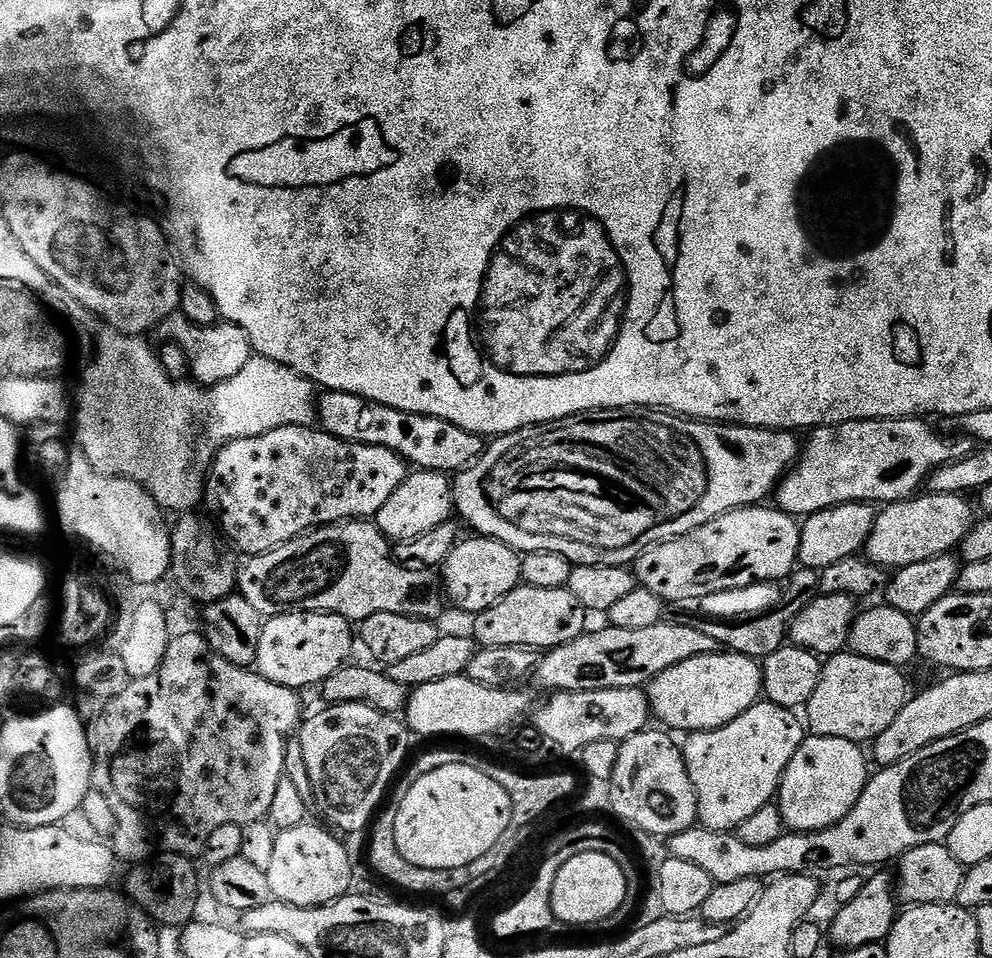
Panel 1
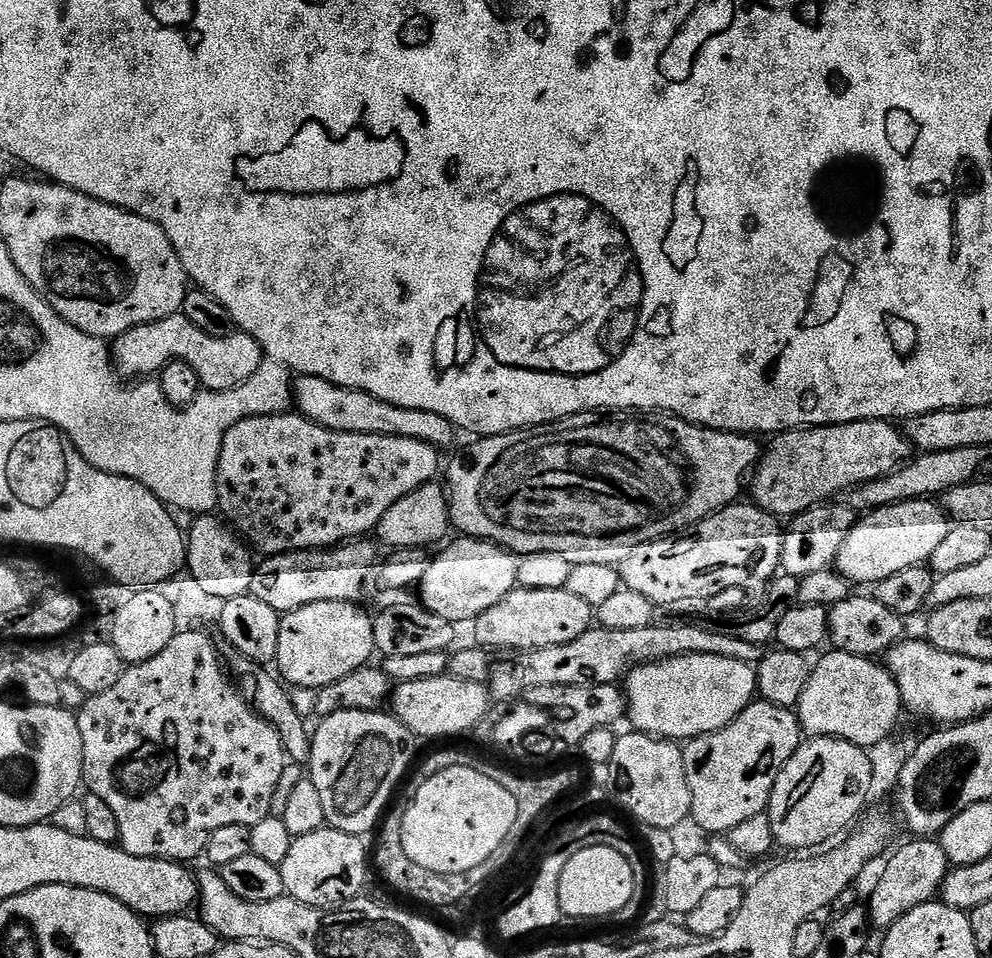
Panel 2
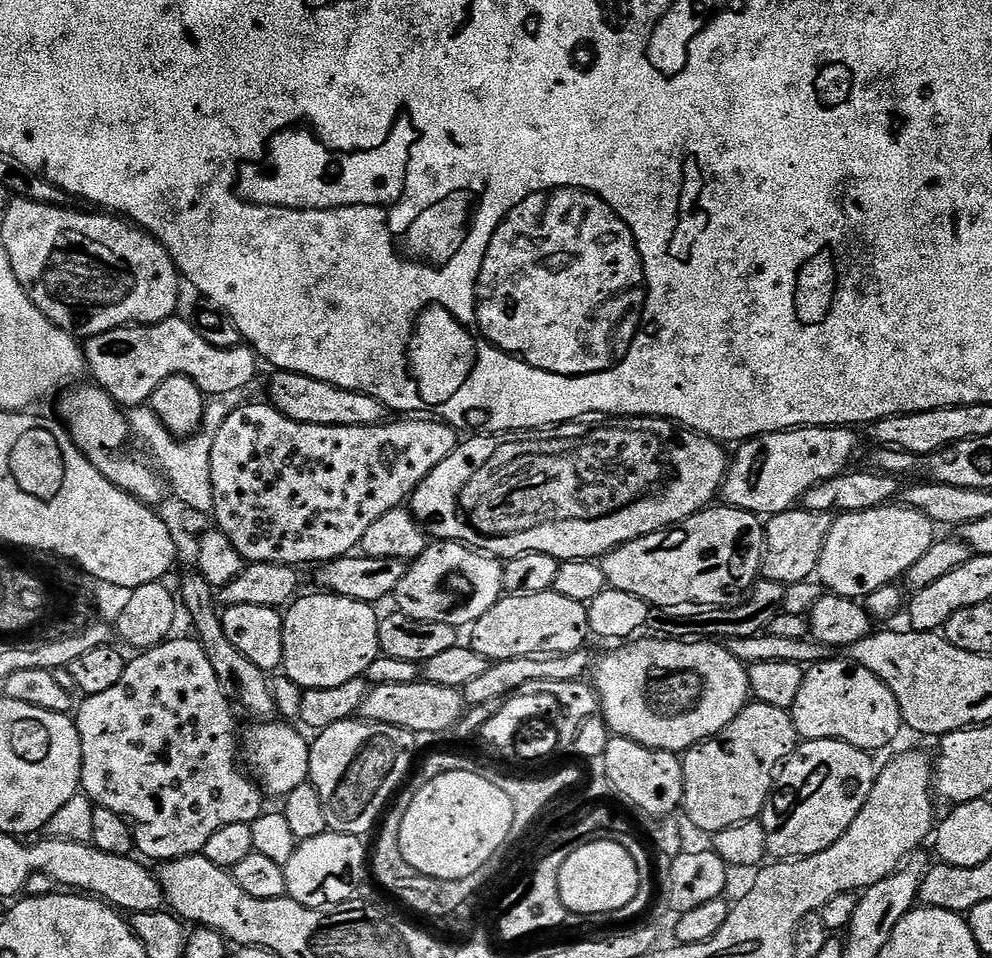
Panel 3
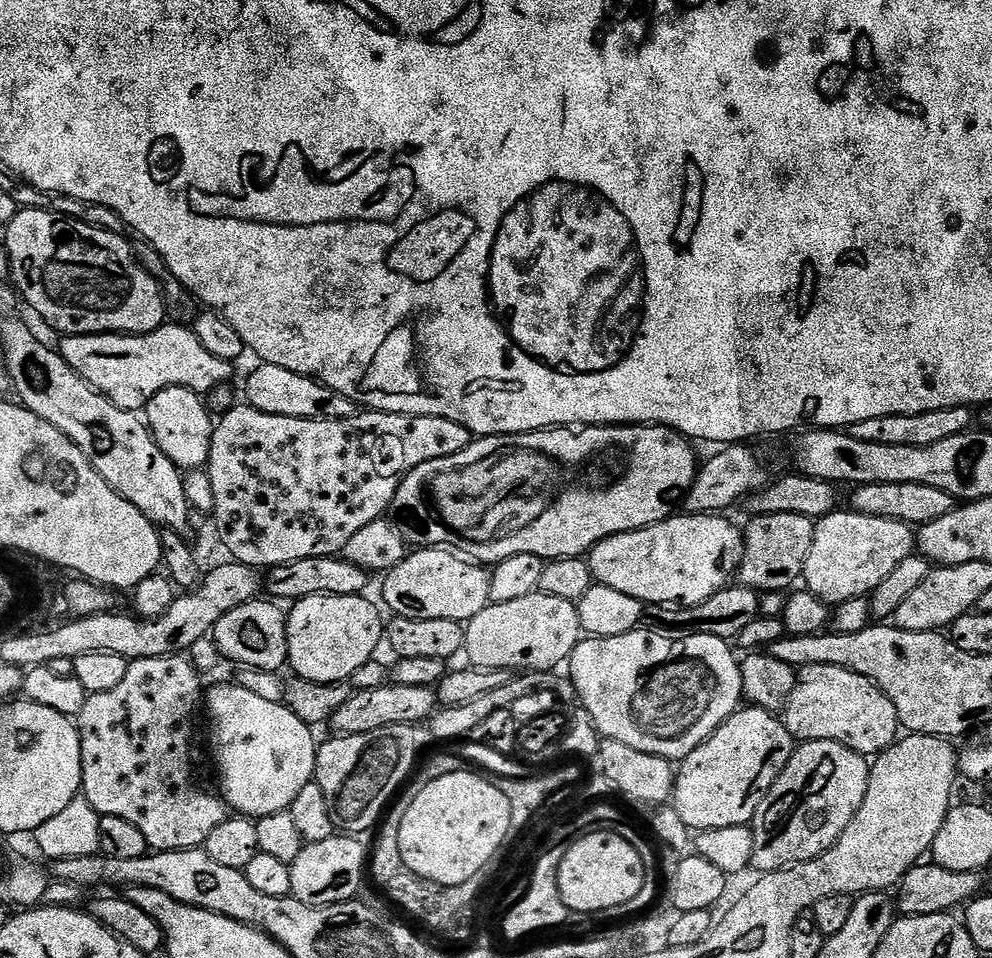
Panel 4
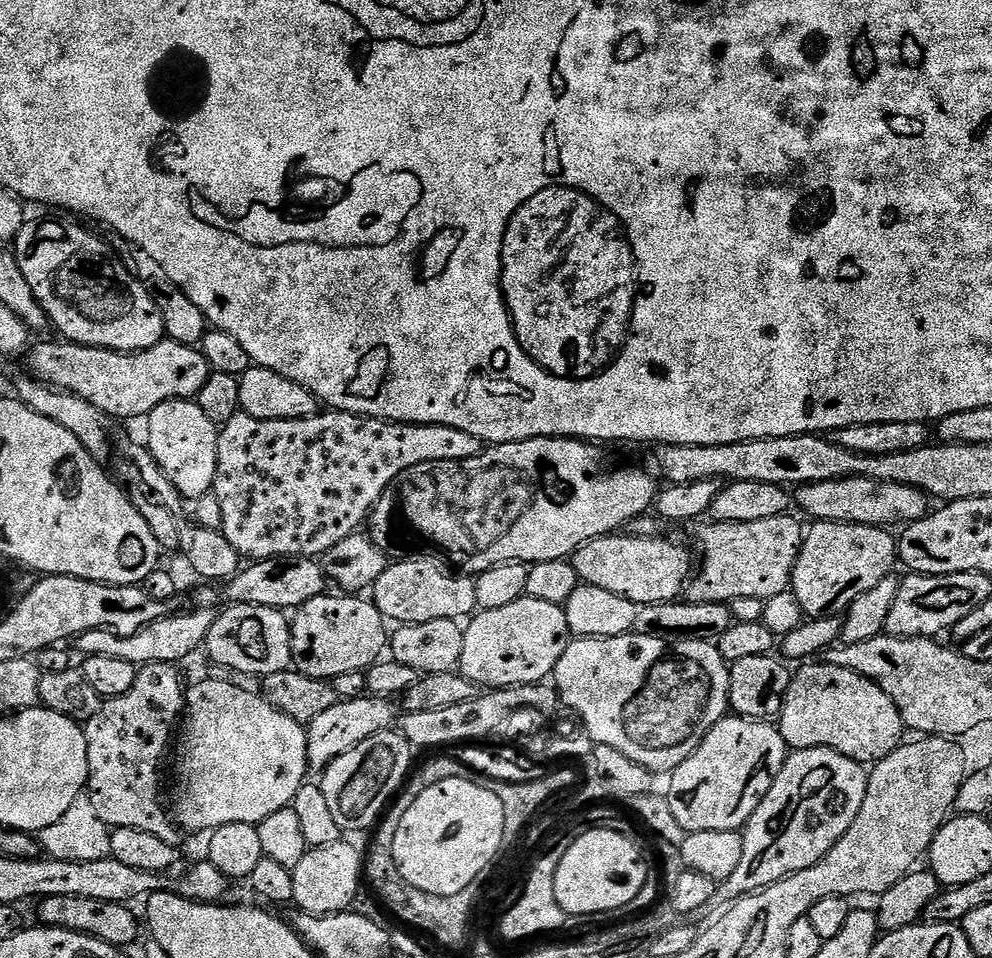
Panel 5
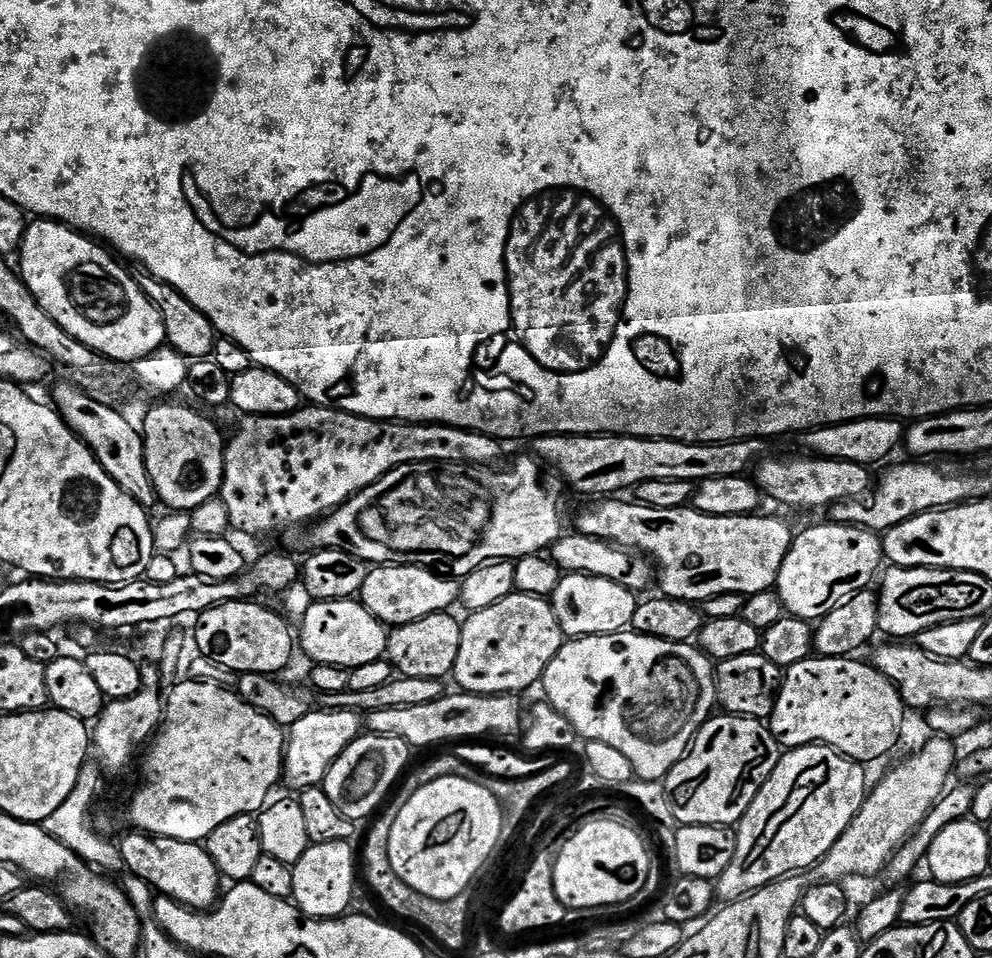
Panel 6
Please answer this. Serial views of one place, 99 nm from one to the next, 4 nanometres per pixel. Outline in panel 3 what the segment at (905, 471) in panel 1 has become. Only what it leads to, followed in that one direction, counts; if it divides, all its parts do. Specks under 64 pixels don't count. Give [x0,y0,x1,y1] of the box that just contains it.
[719,427,860,518]

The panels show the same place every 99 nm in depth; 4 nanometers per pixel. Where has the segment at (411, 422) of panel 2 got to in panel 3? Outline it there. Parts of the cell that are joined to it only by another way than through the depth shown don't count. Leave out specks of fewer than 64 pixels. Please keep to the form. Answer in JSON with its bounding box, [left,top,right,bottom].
[268,372,389,426]

